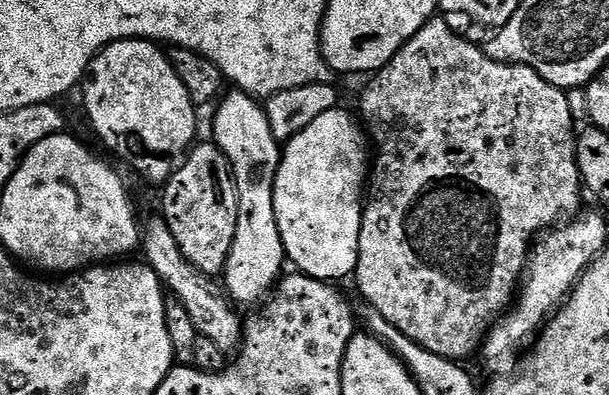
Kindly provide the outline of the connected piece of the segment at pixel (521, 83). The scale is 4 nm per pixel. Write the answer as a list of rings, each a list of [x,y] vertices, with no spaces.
[[[443,17],[432,18],[380,71],[370,76],[371,84],[364,89],[363,100],[359,103],[363,110],[362,122],[374,146],[375,143],[379,146],[379,156],[376,159],[374,156],[369,171],[369,194],[363,209],[359,256],[353,282],[359,286],[366,306],[381,313],[381,317],[405,333],[409,341],[429,349],[429,353],[437,353],[437,357],[467,361],[463,359],[469,358],[474,351],[476,354],[492,322],[500,318],[516,298],[533,240],[540,233],[556,226],[564,217],[574,216],[584,206],[584,196],[581,194],[581,180],[575,160],[577,124],[573,113],[569,113],[567,91],[542,79],[532,67],[525,67],[522,63],[498,63],[487,56],[482,46],[472,43],[460,32],[459,36],[446,23],[446,18],[439,18]]]

